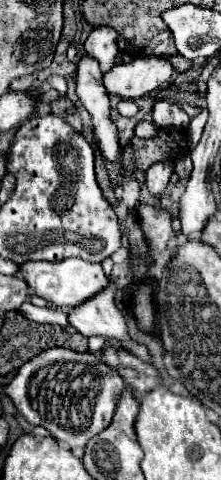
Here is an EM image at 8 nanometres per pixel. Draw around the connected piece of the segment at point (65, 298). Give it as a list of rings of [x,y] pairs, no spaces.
[[[66,258],[62,262],[48,262],[48,260],[38,260],[38,262],[26,262],[20,266],[20,276],[26,280],[26,284],[30,286],[30,290],[38,296],[42,296],[44,300],[48,300],[50,304],[58,306],[58,308],[74,308],[80,302],[84,302],[86,298],[94,296],[96,292],[100,292],[102,288],[106,288],[108,280],[102,272],[100,264],[94,262],[86,262],[82,258]]]

